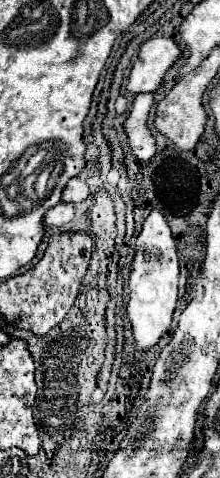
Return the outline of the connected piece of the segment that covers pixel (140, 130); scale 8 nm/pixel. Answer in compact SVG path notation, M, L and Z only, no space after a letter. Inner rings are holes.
M142 93L136 95L132 103L132 111L128 119L124 121L124 129L130 141L130 147L138 161L150 161L156 153L156 137L148 129L148 113L154 105L154 93Z

